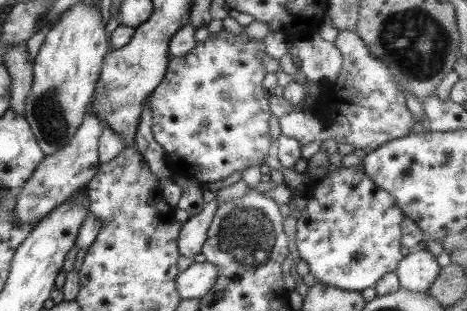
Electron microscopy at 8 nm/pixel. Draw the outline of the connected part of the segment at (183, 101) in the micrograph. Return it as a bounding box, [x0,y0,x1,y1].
[147,29,271,183]

